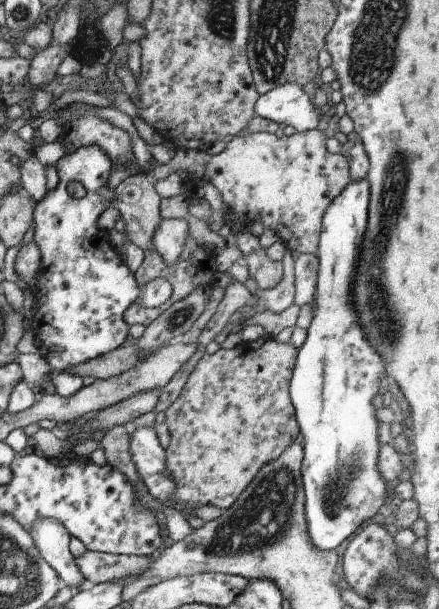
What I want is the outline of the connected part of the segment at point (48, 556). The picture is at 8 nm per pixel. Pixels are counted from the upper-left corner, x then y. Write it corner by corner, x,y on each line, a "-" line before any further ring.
40,518
34,522
30,536
41,556
59,575
63,585
74,592
85,588
85,579
69,550
70,532
56,518

